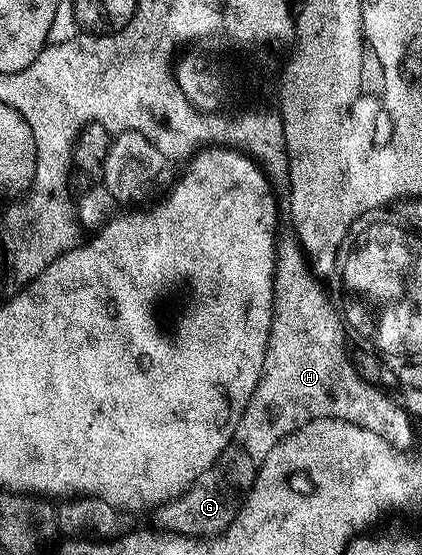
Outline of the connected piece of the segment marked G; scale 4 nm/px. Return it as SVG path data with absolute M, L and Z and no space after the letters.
M229 446L197 478L194 484L187 489L183 495L171 501L169 511L171 511L170 531L180 538L192 538L191 536L207 536L206 538L218 538L227 531L233 522L233 518L243 507L243 501L251 493L251 488L255 484L255 473L257 464L245 454L238 446Z

